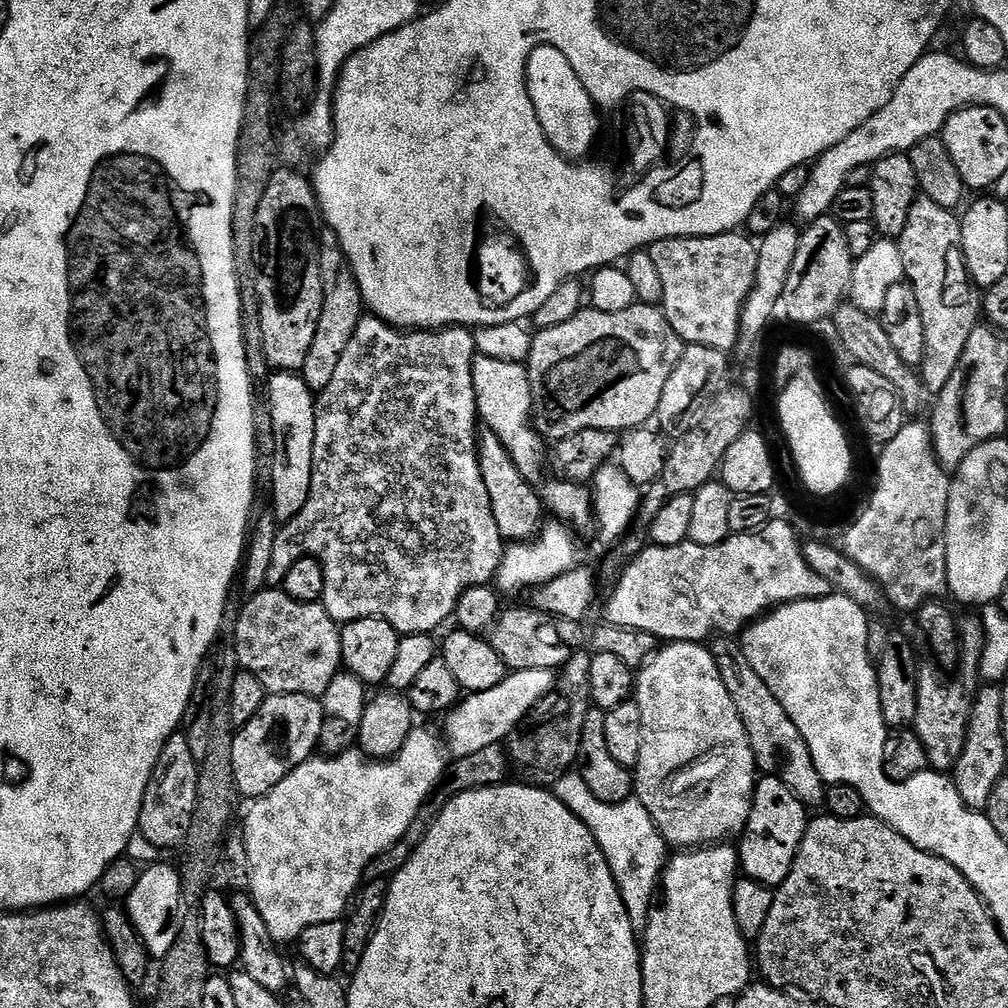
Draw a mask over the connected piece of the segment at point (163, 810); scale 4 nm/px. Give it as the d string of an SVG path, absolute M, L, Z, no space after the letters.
M177 734L162 746L158 762L150 774L150 782L140 803L139 835L154 847L167 850L183 841L194 814L195 798L199 784L198 763L188 746L187 737Z

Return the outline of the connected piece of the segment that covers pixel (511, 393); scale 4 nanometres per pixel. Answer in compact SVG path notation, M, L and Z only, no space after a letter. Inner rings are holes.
M477 355L472 362L472 385L476 395L476 411L483 427L500 439L521 470L538 467L540 459L543 456L545 459L546 448L544 452L545 441L536 431L533 421L528 421L528 415L534 412L534 401L527 367Z

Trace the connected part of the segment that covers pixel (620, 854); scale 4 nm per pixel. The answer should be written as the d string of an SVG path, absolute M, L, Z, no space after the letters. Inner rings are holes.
M576 770L567 772L554 786L554 791L556 797L590 830L590 834L594 834L614 878L619 882L620 897L624 900L628 916L633 925L643 925L653 907L654 893L670 852L669 845L660 835L648 808L635 798L624 800L620 804L602 802L594 794L594 790L586 786L583 776Z

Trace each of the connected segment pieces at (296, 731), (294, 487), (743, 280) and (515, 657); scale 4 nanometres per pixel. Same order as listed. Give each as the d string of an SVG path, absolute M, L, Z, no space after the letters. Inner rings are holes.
M269 695L250 722L239 725L233 735L232 772L235 791L255 802L265 796L282 778L313 759L320 743L324 709L319 699L310 696Z
M277 371L266 380L266 409L273 422L274 454L272 467L272 512L280 522L293 520L306 506L312 481L312 451L316 433L316 400L303 375Z
M733 230L717 236L659 240L647 249L662 278L663 314L685 345L731 349L740 334L740 309L756 281L757 245ZM752 243L752 244L751 244Z
M514 608L510 611L508 609L503 611L497 617L496 623L487 631L486 639L488 644L503 658L504 664L513 671L536 669L550 669L555 671L561 669L568 663L570 657L572 657L574 649L581 645L579 644L582 640L582 634L579 630L580 626L572 620L552 617L548 613L539 610L530 610Z

